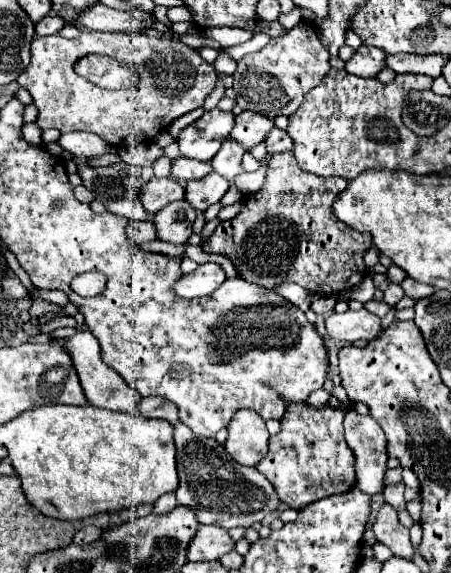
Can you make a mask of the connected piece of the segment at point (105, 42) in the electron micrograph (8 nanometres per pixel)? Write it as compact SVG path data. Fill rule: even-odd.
M83 31L75 39L65 39L59 35L47 35L47 37L35 37L31 43L31 63L29 67L19 75L17 83L27 89L33 97L33 103L39 109L37 125L41 131L45 129L57 129L61 133L69 131L89 131L99 135L105 143L111 147L123 145L127 139L145 139L153 141L155 135L161 129L167 129L177 117L203 107L205 97L215 89L217 71L211 63L203 61L197 49L191 49L175 39L163 39L163 37L149 37L149 35L135 35L135 33L101 33L101 31ZM87 55L107 55L113 57L133 69L137 69L141 81L137 87L121 89L121 91L109 91L93 85L91 81L79 77L75 73L75 61Z

